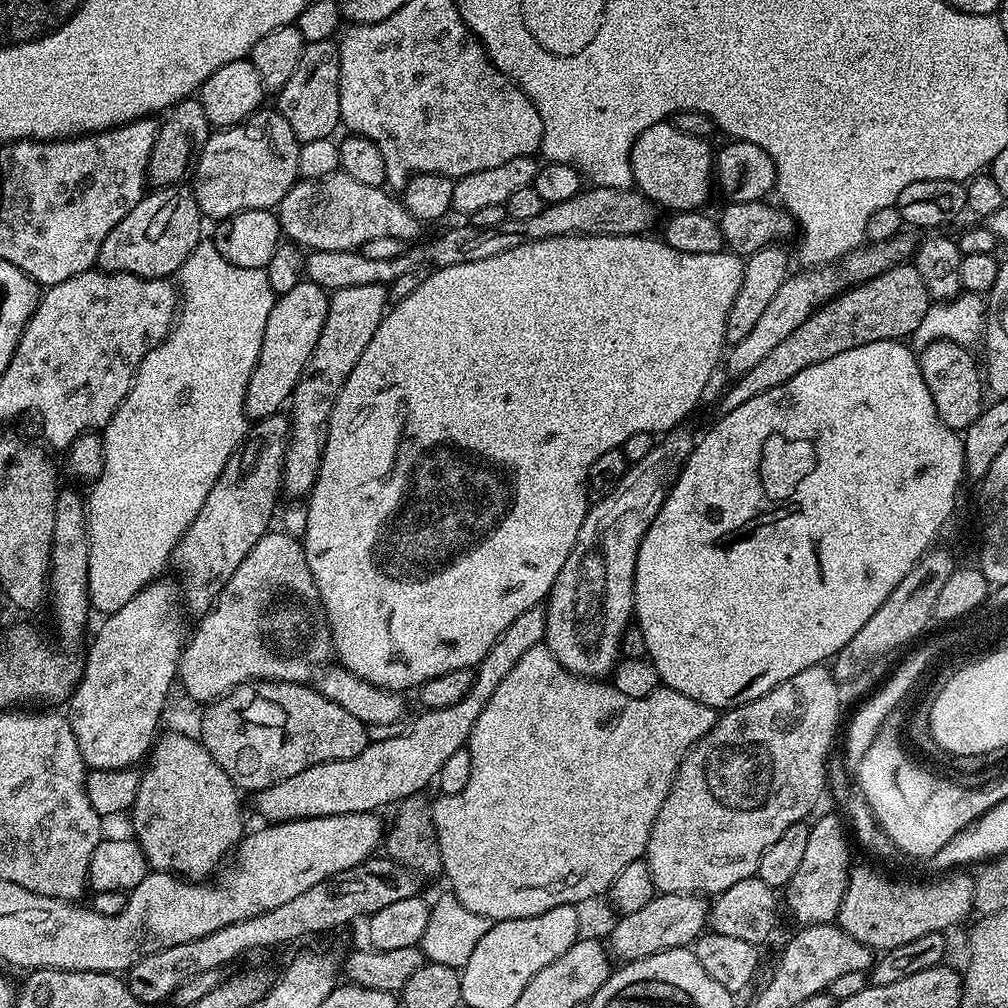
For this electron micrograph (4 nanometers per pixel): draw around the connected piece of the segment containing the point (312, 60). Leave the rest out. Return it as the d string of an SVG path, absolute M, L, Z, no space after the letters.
M335 39L305 43L302 58L298 58L298 67L294 69L290 82L280 88L278 99L282 118L290 122L290 130L294 130L301 144L329 139L332 131L341 127L339 43Z

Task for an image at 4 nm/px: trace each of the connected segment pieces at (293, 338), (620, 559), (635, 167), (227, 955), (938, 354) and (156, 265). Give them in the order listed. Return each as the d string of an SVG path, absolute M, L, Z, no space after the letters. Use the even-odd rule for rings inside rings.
M306 278L301 279L300 284L294 286L294 290L286 290L286 294L277 296L270 310L270 318L266 318L262 350L258 354L254 374L250 374L250 382L246 386L244 413L249 421L275 416L283 409L280 408L283 404L285 407L291 401L292 391L298 386L298 378L302 378L302 370L310 354L314 354L318 334L322 334L328 298L329 293Z
M677 426L663 437L662 442L629 467L627 474L610 490L610 494L599 497L589 507L586 518L582 522L582 530L578 530L578 538L574 542L574 550L570 550L570 558L566 558L566 566L558 574L554 586L548 592L545 611L545 634L543 643L562 662L566 670L575 676L604 678L615 669L620 656L620 639L624 629L629 627L634 616L634 570L638 558L638 546L658 510L664 505L668 491L680 477L680 469L692 453L694 436L687 432L687 427Z
M671 122L650 126L650 130L643 132L630 150L628 165L632 171L633 185L661 209L668 208L667 210L672 212L694 212L703 209L708 195L714 192L714 148L708 143L705 138L682 134L682 130L678 130Z
M387 858L376 859L369 859L341 872L318 886L310 886L310 890L302 890L298 898L293 898L282 906L274 906L274 910L260 912L254 918L246 918L230 926L222 926L222 930L214 930L214 934L206 938L198 938L189 944L179 944L142 958L126 973L128 989L145 1006L160 1004L164 999L167 1001L172 998L190 977L202 974L203 971L223 969L224 964L238 959L243 952L252 952L255 948L272 948L275 944L288 944L291 940L316 936L319 932L332 932L359 916L370 917L385 906L391 906L393 902L403 902L406 898L421 895L421 877L406 870L406 866L393 864Z
M937 342L923 345L919 349L918 359L922 378L926 382L926 390L930 390L930 398L934 398L934 410L938 410L938 418L946 422L948 428L963 430L978 418L980 411L986 407L986 384L982 379L982 368L971 356L969 349L962 344Z
M187 183L149 191L136 203L134 210L106 234L96 264L106 272L133 272L135 276L151 280L175 277L182 262L202 243L200 223L200 207Z

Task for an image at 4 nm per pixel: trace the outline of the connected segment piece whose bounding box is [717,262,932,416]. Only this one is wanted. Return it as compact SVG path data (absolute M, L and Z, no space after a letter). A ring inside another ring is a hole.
M908 262L896 264L870 280L851 285L813 312L785 341L778 342L753 370L737 377L723 394L717 413L725 416L750 398L782 385L806 367L834 358L844 350L874 341L901 341L913 337L931 305L932 299L922 282L922 276L915 265Z

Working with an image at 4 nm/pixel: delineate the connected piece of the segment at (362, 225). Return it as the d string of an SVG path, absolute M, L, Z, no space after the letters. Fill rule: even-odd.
M339 170L331 172L328 176L323 176L317 180L297 179L292 189L282 198L278 206L278 219L280 221L280 231L285 237L288 236L293 245L304 250L357 250L370 238L398 238L405 242L412 242L417 239L422 228L421 221L406 210L406 206L399 199L392 196L391 191L374 186L362 186L362 182L354 182L346 173Z

